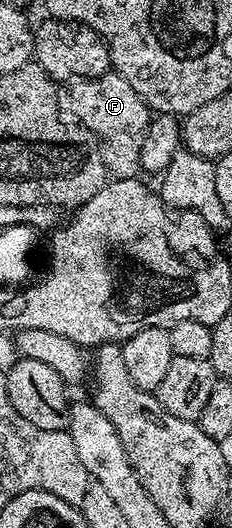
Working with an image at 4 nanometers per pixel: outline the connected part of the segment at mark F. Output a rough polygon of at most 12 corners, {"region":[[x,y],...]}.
{"region":[[112,70],[68,80],[59,107],[99,139],[112,177],[140,171],[153,113]]}

